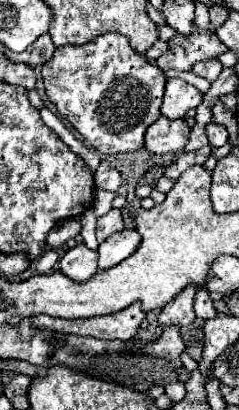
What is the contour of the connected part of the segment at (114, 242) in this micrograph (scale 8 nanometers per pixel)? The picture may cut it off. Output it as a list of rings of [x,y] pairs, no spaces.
[[[123,230],[119,234],[113,234],[111,238],[107,238],[101,246],[99,246],[99,260],[97,260],[97,270],[109,270],[113,266],[117,266],[119,262],[123,262],[125,258],[129,258],[135,248],[139,246],[141,238],[135,230]]]

